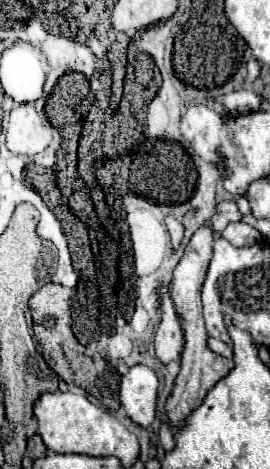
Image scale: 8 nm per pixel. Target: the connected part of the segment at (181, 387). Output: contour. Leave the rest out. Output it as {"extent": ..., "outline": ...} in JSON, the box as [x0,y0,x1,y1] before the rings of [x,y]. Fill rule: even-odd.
{"extent":[167,227,235,427],"outline":[[[201,227],[199,231],[195,231],[195,235],[191,237],[191,241],[185,249],[185,255],[181,257],[179,265],[175,267],[173,281],[171,281],[171,297],[177,307],[179,319],[183,321],[183,331],[185,331],[185,349],[183,349],[183,357],[181,357],[181,371],[175,379],[173,393],[167,401],[167,419],[175,427],[183,423],[183,419],[205,399],[209,389],[219,379],[223,379],[235,365],[231,359],[225,359],[207,347],[207,331],[205,331],[203,307],[201,307],[201,285],[205,281],[207,267],[211,261],[211,247],[213,247],[213,231],[209,227]]]}

